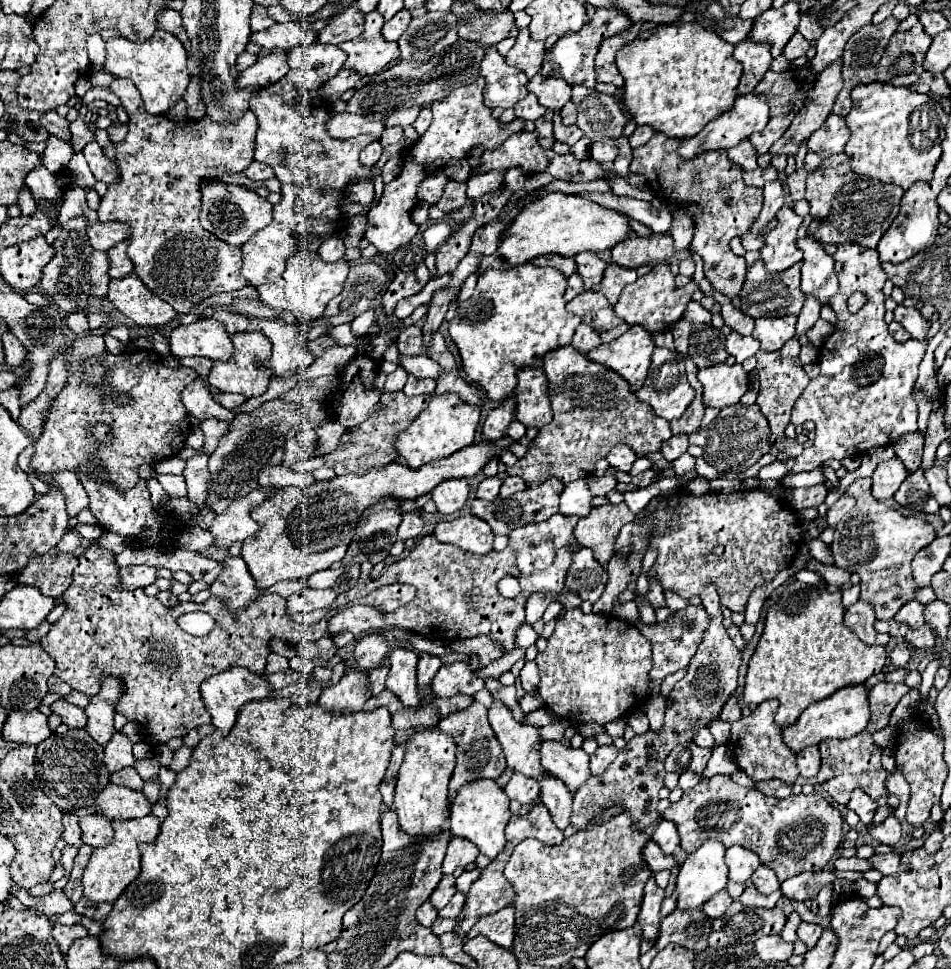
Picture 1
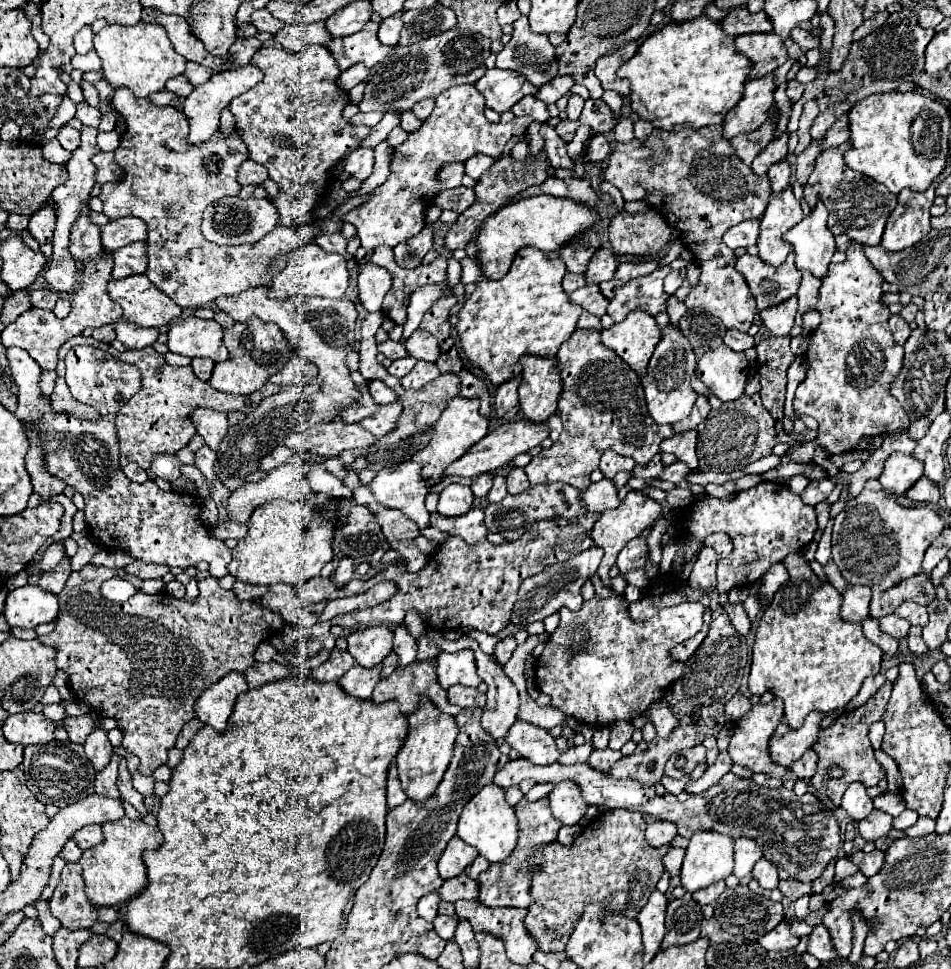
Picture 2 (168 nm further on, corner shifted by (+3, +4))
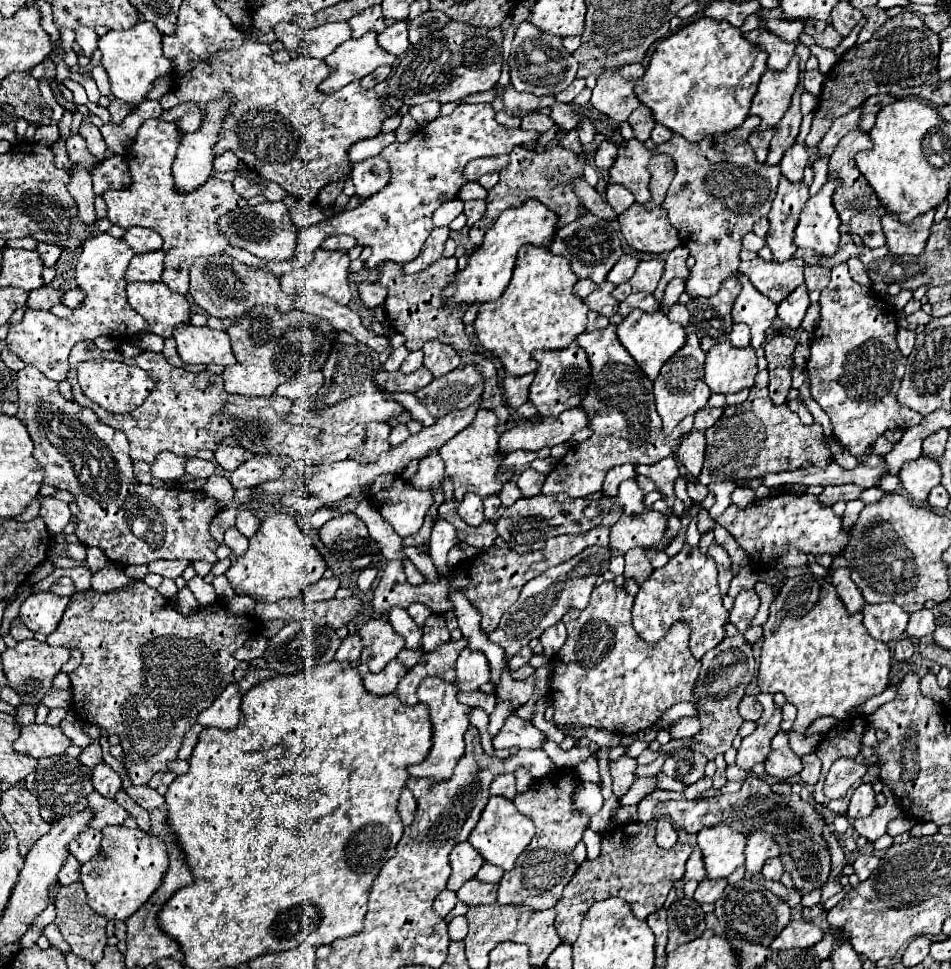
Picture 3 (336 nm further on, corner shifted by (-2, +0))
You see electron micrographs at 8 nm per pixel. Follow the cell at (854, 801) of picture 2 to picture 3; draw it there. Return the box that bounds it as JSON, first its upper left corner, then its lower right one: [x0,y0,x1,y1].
[847,783,877,819]

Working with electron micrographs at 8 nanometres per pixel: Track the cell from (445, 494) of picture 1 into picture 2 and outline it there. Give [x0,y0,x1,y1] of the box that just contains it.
[438,483,472,515]

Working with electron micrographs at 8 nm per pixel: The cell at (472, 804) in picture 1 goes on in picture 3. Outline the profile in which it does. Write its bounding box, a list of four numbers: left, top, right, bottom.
[469,797,535,871]

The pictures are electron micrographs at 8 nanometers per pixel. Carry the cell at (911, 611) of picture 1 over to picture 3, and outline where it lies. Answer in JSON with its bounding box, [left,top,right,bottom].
[907,609,935,639]

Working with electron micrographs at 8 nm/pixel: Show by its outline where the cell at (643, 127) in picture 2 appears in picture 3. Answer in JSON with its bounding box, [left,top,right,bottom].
[651,125,673,145]

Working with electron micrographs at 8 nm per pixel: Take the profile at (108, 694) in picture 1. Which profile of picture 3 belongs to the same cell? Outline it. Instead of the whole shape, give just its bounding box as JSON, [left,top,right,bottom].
[93,763,121,799]

